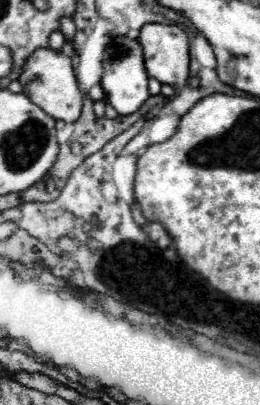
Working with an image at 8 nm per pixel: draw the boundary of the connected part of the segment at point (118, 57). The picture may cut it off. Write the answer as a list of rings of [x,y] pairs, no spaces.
[[[114,36],[106,46],[102,66],[104,66],[104,74],[102,74],[100,86],[104,90],[106,102],[112,104],[112,108],[120,116],[136,112],[150,96],[148,94],[148,74],[146,74],[146,68],[144,68],[144,56],[142,56],[140,42],[132,40],[128,36]]]

